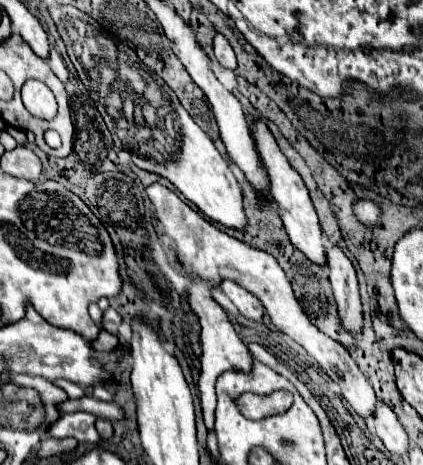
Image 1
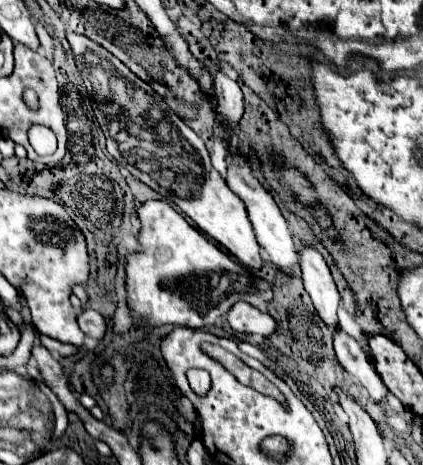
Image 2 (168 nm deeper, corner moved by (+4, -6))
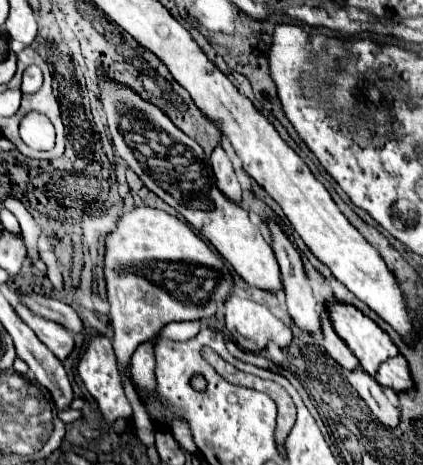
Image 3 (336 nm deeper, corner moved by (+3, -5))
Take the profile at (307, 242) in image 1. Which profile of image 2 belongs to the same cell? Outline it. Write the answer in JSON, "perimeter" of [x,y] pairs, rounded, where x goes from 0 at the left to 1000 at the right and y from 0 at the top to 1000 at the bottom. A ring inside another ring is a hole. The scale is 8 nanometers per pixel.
{"perimeter":[[[700,520],[700,533],[704,533],[704,555],[709,555],[719,619],[733,632],[742,662],[752,667],[752,680],[780,705],[799,705],[794,667],[799,667],[804,632],[794,624],[794,611],[785,602],[771,559],[761,555],[761,546],[752,538],[742,538],[723,520]]]}

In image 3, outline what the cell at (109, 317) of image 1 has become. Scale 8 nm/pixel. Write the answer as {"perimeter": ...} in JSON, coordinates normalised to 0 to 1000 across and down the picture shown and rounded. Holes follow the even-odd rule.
{"perimeter":[[[50,626],[45,634],[45,647],[78,673],[106,682],[106,686],[121,686],[149,703],[158,703],[158,712],[168,716],[187,716],[191,712],[191,686],[182,682],[177,665],[135,647],[135,643],[121,643],[121,639],[106,639],[106,634],[83,634],[83,630],[59,630]]]}

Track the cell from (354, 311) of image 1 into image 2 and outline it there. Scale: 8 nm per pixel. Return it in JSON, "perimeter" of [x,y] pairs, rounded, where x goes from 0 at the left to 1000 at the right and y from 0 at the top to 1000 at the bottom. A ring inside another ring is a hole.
{"perimeter":[[[809,705],[790,710],[790,753],[794,753],[799,778],[856,822],[875,856],[884,865],[903,865],[913,852],[913,830],[903,826],[903,813],[894,809],[884,787],[870,778],[851,740],[832,723],[823,723]]]}

